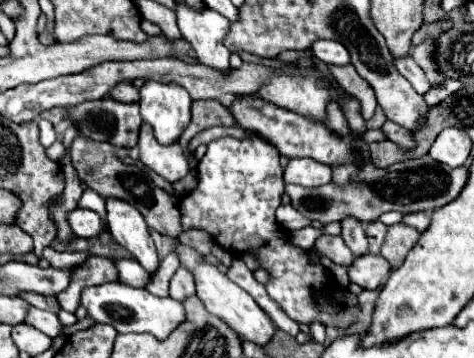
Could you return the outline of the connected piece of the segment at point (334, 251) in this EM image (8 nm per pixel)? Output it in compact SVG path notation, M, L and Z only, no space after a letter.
M321 234L315 240L315 246L321 254L325 254L331 262L339 264L339 266L349 266L349 262L355 258L351 254L351 250L345 246L341 236L331 236L331 234Z

